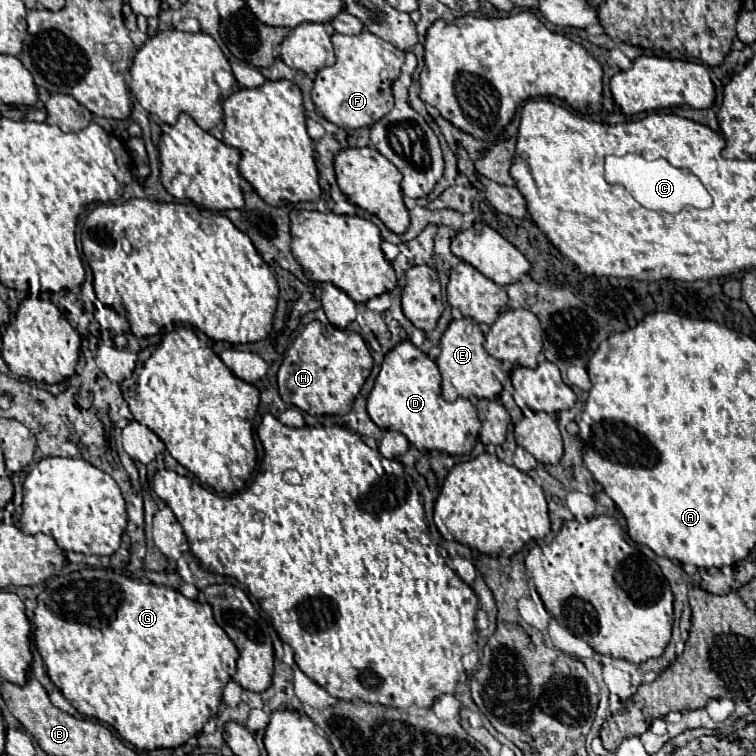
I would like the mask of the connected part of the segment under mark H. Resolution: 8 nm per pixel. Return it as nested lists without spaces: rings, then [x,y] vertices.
[[[315,320],[305,326],[283,358],[277,374],[279,394],[283,402],[297,406],[311,416],[347,414],[365,378],[371,374],[371,368],[373,358],[365,340],[357,332],[347,332]]]

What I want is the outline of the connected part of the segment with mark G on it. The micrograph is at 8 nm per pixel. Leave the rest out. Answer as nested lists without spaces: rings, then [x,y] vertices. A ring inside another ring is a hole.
[[[83,568],[75,570],[63,576],[55,576],[45,582],[43,590],[37,594],[37,608],[35,608],[35,646],[45,662],[47,674],[51,682],[63,692],[63,696],[71,702],[71,706],[87,716],[87,718],[97,718],[99,722],[105,722],[117,730],[121,738],[131,742],[137,750],[157,750],[157,748],[179,748],[185,744],[191,736],[199,734],[207,720],[219,712],[221,706],[221,690],[223,686],[231,680],[235,674],[235,662],[239,658],[239,652],[235,644],[229,640],[225,630],[215,622],[211,606],[205,602],[189,600],[185,598],[179,590],[169,588],[169,586],[157,586],[153,582],[139,582],[133,578],[127,578],[123,574],[115,574],[113,570],[99,570],[99,568]]]

